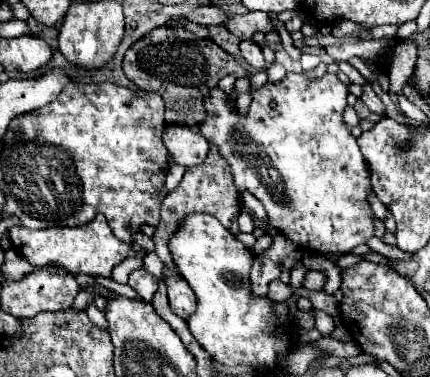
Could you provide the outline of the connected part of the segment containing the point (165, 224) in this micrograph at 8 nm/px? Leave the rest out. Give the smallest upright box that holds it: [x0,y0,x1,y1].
[152,146,240,268]

